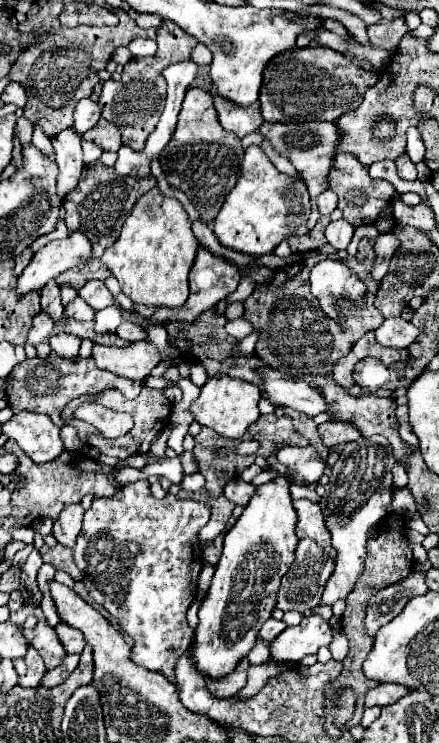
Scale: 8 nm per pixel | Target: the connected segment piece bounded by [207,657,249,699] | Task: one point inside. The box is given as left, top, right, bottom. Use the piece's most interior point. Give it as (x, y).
(229, 686)

